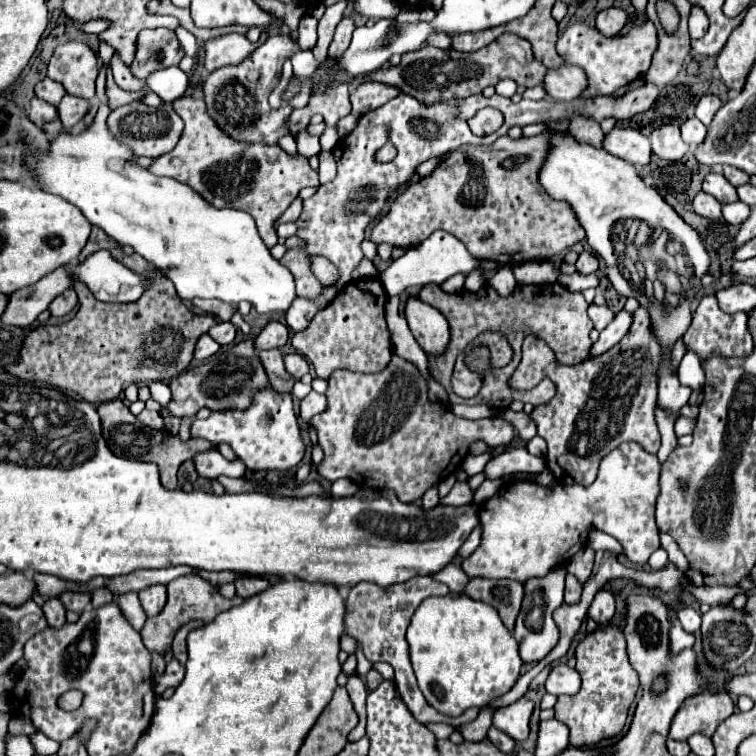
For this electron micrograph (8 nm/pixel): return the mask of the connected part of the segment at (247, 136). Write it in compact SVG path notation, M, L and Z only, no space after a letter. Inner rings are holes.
M291 35L269 37L239 65L221 67L205 79L203 93L205 93L207 111L229 137L239 141L249 141L249 143L273 145L277 143L279 137L289 133L285 121L291 113L291 107L281 107L277 111L271 111L267 97L271 95L271 91L277 87L281 79L281 67L285 59L289 59L299 49L301 49L299 43L293 41Z

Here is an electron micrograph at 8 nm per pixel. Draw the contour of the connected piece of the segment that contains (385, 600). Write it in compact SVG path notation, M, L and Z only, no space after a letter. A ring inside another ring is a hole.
M415 577L407 583L397 583L393 587L379 587L375 583L357 583L349 597L347 597L347 609L349 609L349 615L345 619L345 625L347 625L347 635L351 635L353 639L357 639L363 647L363 653L365 657L371 661L371 663L377 663L377 661L385 661L393 667L395 671L395 685L397 685L397 691L401 693L403 697L403 703L407 705L407 709L413 713L413 717L419 721L419 723L449 723L449 725L463 725L471 719L475 719L477 711L479 709L469 709L465 711L461 717L449 717L449 715L441 715L437 709L429 707L429 703L425 701L425 697L421 695L421 689L417 687L417 681L415 681L415 673L411 669L411 661L409 661L409 645L405 641L405 631L409 627L409 621L415 613L415 609L419 607L421 601L425 601L427 597L433 597L433 595L447 595L449 593L449 587L445 587L445 583L439 583L431 577Z

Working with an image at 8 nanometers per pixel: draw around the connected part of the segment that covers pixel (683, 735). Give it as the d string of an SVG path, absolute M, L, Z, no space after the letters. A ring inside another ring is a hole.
M701 693L685 699L677 711L669 737L675 741L687 741L693 733L711 737L719 723L733 715L735 703L727 693Z

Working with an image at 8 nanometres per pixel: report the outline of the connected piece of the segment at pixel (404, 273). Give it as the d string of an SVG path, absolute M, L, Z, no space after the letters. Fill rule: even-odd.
M435 231L427 241L423 241L417 247L407 249L407 253L399 259L395 259L385 273L381 273L379 281L385 287L385 291L389 295L399 295L403 293L407 287L423 287L425 283L443 283L447 277L463 273L469 275L475 267L479 265L479 261L475 257L469 255L469 251L461 245L461 241L457 237L453 237L447 231Z

